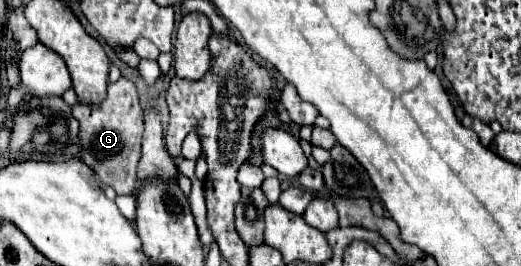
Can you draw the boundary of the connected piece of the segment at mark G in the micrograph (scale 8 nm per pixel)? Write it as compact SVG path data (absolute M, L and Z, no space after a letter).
M120 78L108 86L108 96L102 104L76 104L72 110L80 122L82 158L94 170L102 184L112 186L116 194L132 194L136 184L136 166L140 160L140 140L144 132L142 108L134 82Z

